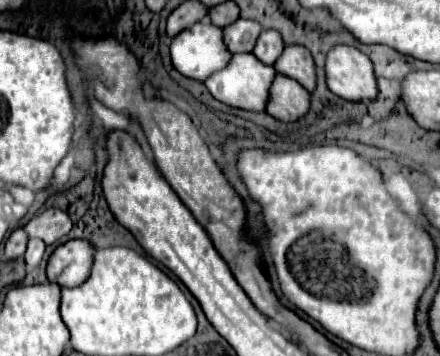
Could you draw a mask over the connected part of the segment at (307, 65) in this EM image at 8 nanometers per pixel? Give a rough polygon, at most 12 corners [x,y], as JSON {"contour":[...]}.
{"contour":[[286,44],[276,72],[314,90],[316,72],[308,48]]}

